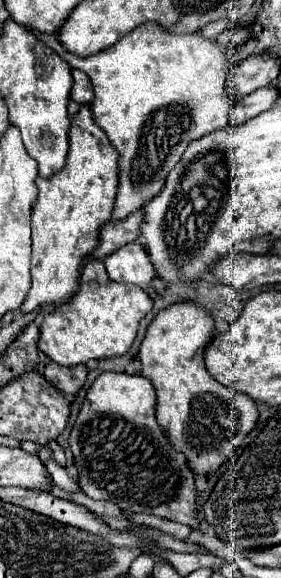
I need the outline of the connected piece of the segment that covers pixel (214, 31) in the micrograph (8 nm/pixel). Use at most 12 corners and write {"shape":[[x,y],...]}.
{"shape":[[229,17],[213,21],[201,29],[201,33],[219,37],[225,29],[229,29],[235,21]]}

